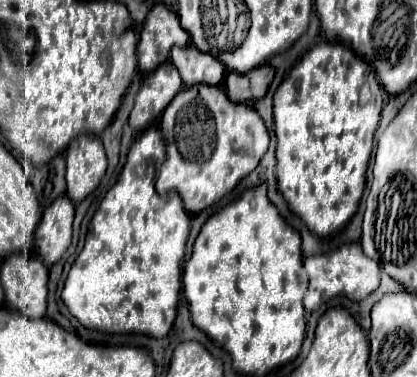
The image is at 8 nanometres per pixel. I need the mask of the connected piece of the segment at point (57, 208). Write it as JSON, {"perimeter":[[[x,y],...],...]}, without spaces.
{"perimeter":[[[67,195],[57,197],[43,211],[43,219],[35,231],[35,243],[47,267],[57,263],[69,249],[73,215],[75,215],[75,205]]]}

